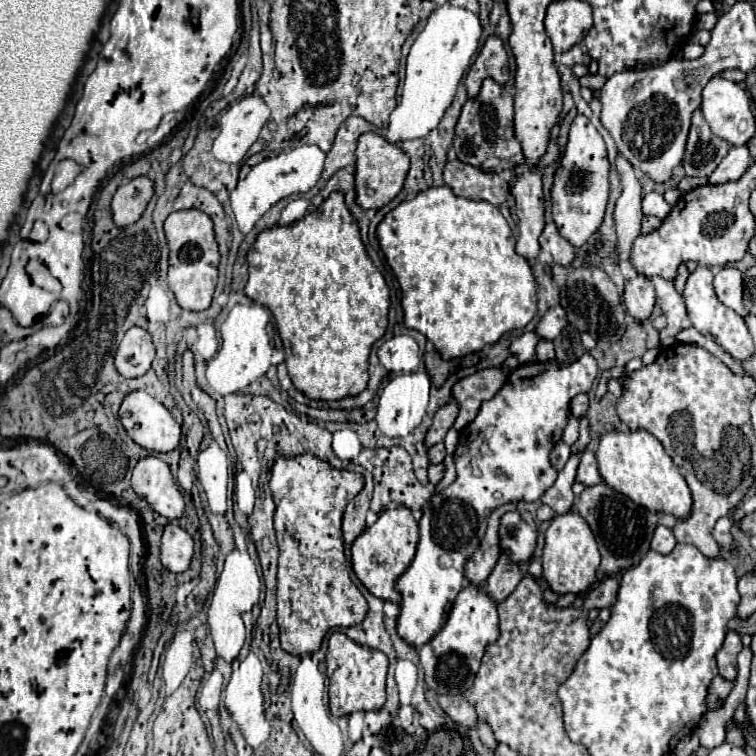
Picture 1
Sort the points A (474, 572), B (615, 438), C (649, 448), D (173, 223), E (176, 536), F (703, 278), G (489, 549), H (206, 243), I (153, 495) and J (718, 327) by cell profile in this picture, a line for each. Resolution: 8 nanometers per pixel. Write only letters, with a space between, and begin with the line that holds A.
A G
B C
D H
E
F J
I

